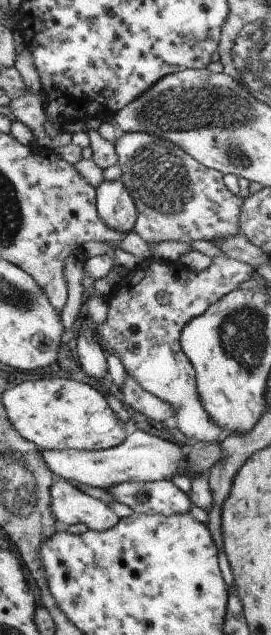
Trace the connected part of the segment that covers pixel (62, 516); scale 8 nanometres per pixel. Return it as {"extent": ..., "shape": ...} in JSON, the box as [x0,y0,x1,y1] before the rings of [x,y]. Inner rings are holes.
{"extent":[49,479,118,532],"shape":[[[54,479],[49,488],[50,512],[66,526],[84,524],[92,532],[116,526],[118,517],[103,501],[91,498],[64,479]]]}

